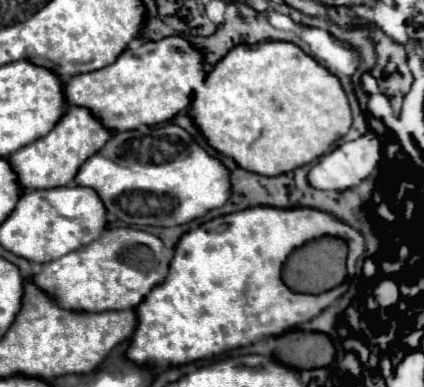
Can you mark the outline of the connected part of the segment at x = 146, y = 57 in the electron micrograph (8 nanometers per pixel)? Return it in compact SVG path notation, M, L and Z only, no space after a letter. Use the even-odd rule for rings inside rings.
M172 36L128 48L114 64L100 70L70 76L62 92L70 106L88 108L110 132L124 132L142 124L154 126L172 120L180 110L190 106L192 90L202 84L204 78L204 54L184 38Z

